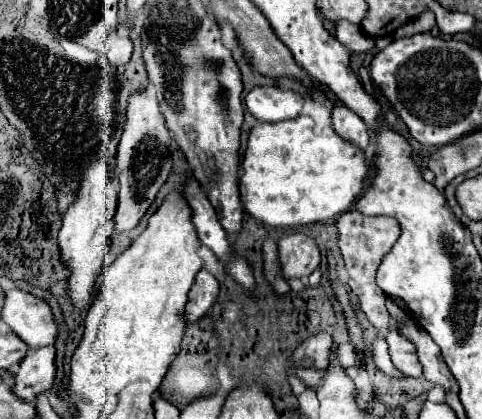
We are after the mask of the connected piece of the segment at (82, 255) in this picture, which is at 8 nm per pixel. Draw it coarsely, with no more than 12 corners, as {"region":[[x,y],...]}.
{"region":[[106,159],[82,173],[58,245],[78,309],[90,305],[114,229]]}

